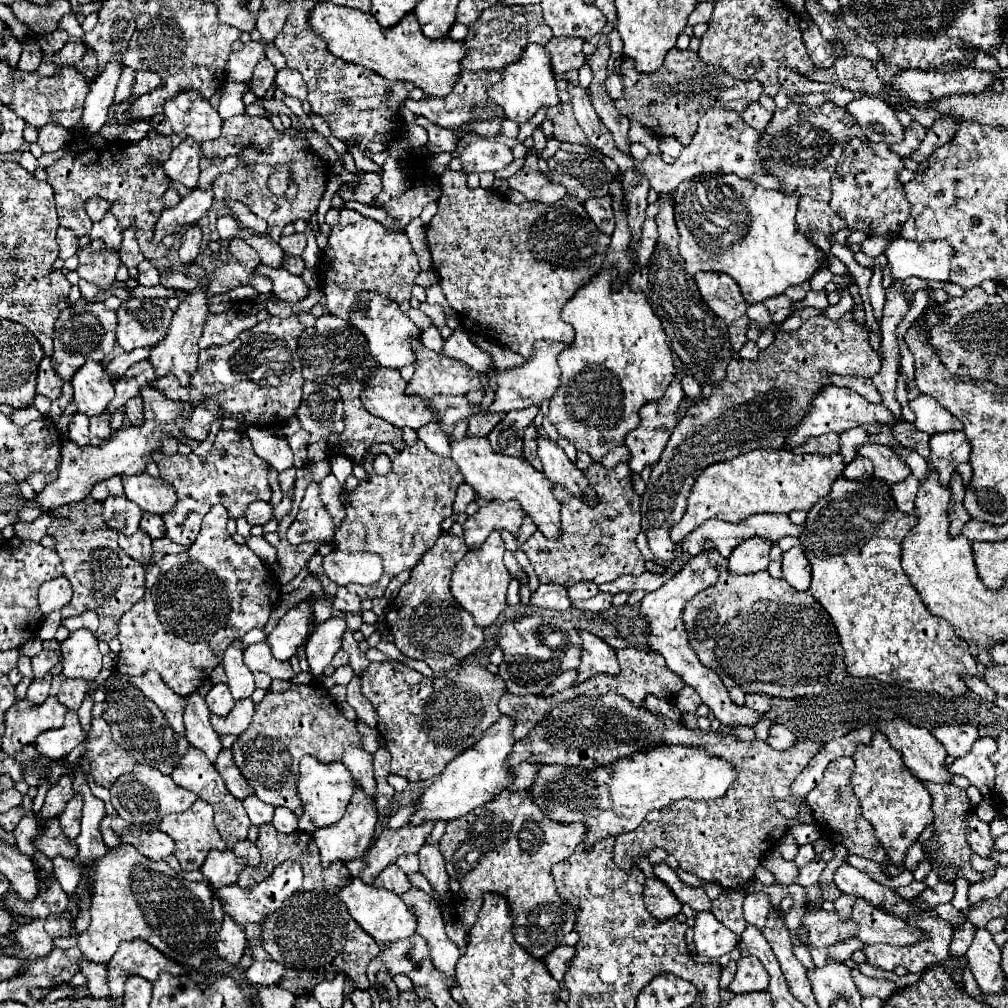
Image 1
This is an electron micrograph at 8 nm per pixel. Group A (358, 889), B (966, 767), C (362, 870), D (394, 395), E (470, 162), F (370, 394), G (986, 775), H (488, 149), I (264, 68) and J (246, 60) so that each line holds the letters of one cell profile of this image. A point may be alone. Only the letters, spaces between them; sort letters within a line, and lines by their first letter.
A
B G
C
D F
E H
I
J

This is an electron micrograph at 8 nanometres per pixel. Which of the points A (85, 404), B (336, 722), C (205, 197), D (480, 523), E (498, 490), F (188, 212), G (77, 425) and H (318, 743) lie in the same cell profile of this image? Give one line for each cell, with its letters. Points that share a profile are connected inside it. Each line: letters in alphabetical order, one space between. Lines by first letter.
A
B H
C F
D
E
G

